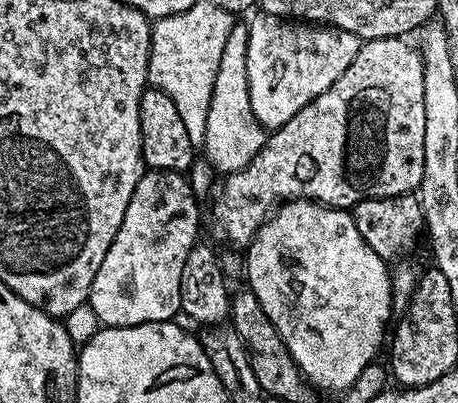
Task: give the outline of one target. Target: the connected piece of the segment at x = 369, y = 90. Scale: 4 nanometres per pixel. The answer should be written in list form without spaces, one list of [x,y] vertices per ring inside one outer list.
[[[386,37],[376,41],[363,41],[359,46],[357,55],[345,71],[333,83],[333,87],[326,89],[317,99],[313,99],[289,123],[282,125],[280,129],[274,130],[266,138],[264,147],[259,154],[248,163],[243,170],[228,173],[222,178],[223,190],[219,193],[219,225],[223,233],[235,245],[246,247],[251,244],[255,234],[267,220],[269,214],[276,208],[277,203],[286,203],[296,199],[304,201],[318,201],[320,205],[330,205],[332,209],[350,210],[357,203],[374,197],[399,197],[403,193],[414,194],[418,190],[423,172],[425,171],[425,79],[423,78],[423,63],[418,48],[406,45],[406,40],[397,37]]]

